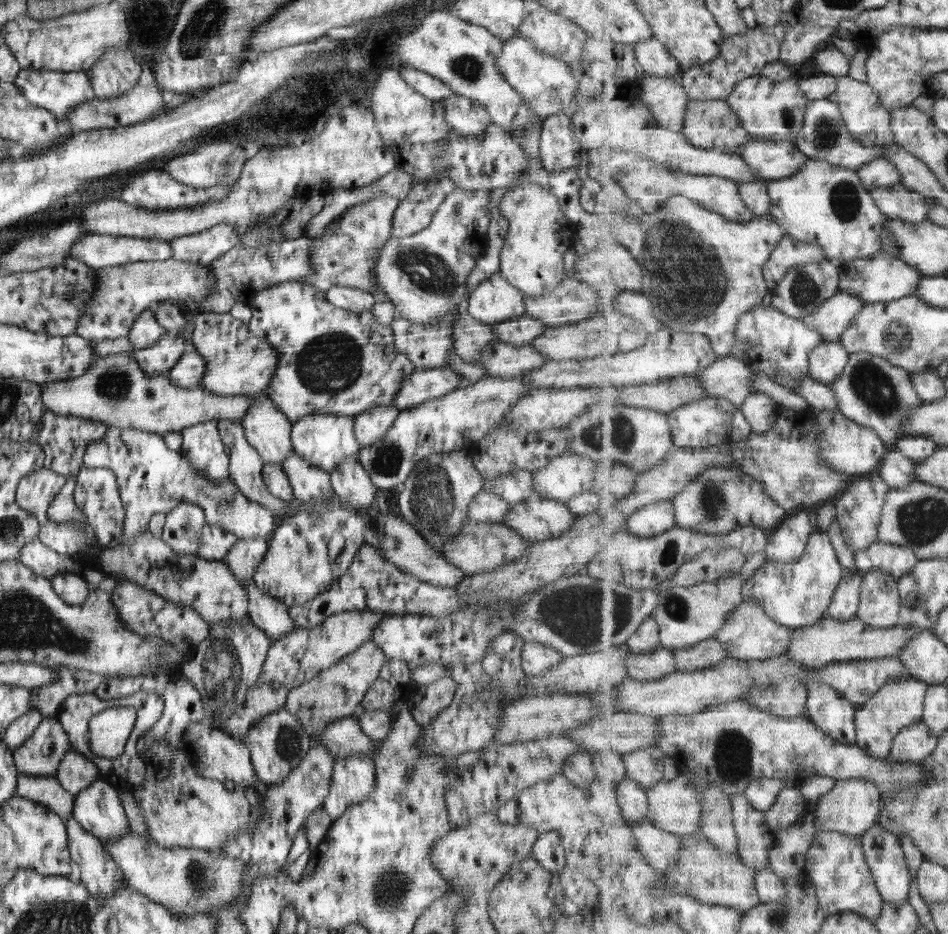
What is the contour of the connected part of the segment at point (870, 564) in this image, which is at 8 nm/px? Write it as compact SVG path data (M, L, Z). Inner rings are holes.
M880 540L872 544L870 548L861 549L857 553L857 559L861 572L864 574L876 568L883 568L900 580L906 575L912 574L921 561L913 548Z

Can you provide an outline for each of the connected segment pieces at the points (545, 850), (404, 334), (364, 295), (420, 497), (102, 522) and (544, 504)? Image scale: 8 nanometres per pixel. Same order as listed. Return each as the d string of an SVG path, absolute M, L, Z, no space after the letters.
M558 831L543 832L536 839L530 858L536 860L544 870L560 874L566 860L561 842Z
M448 317L432 325L411 323L403 318L394 318L390 328L394 336L394 346L405 354L417 369L445 368L449 362L449 352L453 352L451 335L452 320Z
M332 286L325 291L324 298L328 300L328 303L335 305L336 308L342 308L356 314L370 311L377 303L372 293L350 287Z
M463 448L423 458L415 464L414 470L403 483L404 490L398 496L401 518L412 524L420 536L442 555L445 546L442 541L451 540L460 533L462 524L468 520L469 504L484 490L483 476Z
M83 466L77 474L73 499L82 514L88 519L90 527L95 532L101 550L116 546L124 532L125 508L119 495L117 476L109 468L88 468Z
M535 495L512 505L503 525L519 532L520 537L532 544L564 535L564 532L574 525L578 516L566 503L538 498Z

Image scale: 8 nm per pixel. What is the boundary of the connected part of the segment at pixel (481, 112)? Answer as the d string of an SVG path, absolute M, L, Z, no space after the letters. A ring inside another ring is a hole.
M453 94L450 98L440 100L440 104L445 110L449 125L459 134L477 138L492 123L485 108L465 96Z

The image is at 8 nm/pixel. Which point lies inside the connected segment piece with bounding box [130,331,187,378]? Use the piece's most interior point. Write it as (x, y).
(159, 359)

